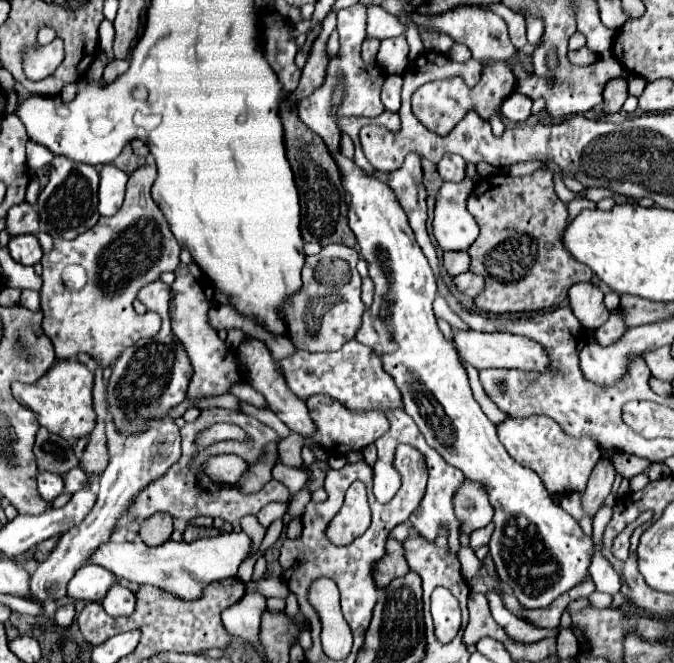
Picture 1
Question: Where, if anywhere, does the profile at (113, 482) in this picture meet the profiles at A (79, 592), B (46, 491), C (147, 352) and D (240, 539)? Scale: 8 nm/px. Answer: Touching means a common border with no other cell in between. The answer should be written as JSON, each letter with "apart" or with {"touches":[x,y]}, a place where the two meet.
{"A":{"touches":[72,577]},"B":"apart","C":{"touches":[138,432]},"D":{"touches":[96,549]}}

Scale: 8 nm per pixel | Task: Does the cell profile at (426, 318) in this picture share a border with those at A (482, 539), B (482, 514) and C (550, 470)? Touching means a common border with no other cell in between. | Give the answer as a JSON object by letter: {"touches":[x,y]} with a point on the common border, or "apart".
{"A":{"touches":[492,533]},"B":{"touches":[487,494]},"C":{"touches":[520,463]}}

